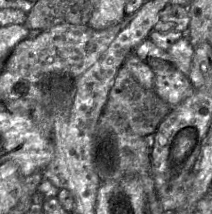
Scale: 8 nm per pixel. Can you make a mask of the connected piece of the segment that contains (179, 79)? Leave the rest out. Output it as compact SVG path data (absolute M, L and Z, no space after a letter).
M153 61L150 63L155 74L155 91L172 108L183 102L194 92L188 77L171 63Z

